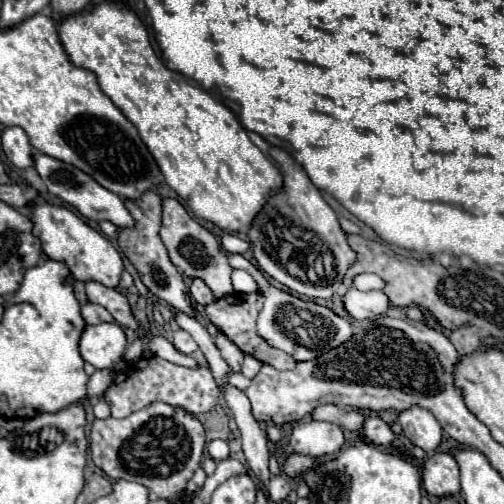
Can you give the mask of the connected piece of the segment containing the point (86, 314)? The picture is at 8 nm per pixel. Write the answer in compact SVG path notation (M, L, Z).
M85 304L83 308L81 308L81 314L83 314L83 320L87 322L87 324L101 324L101 322L115 322L113 320L113 316L103 308L103 306L99 306L99 304Z

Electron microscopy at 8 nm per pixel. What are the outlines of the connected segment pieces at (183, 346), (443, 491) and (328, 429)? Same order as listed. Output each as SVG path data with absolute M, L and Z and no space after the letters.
M177 330L173 336L173 346L183 352L183 354L193 354L197 350L197 342L185 332L185 330Z
M437 452L423 466L423 486L427 494L445 498L461 492L459 484L459 464L447 452Z
M301 422L293 428L289 444L297 454L305 456L329 456L341 450L345 438L343 430L331 422Z

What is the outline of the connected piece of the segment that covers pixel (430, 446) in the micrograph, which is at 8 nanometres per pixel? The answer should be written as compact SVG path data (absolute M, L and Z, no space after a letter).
M413 406L399 414L399 422L403 426L403 434L425 452L437 450L437 446L441 444L443 428L429 410Z

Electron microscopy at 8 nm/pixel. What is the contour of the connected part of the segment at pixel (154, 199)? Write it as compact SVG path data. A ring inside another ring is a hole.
M149 190L139 200L127 200L125 204L127 204L127 210L131 212L131 216L135 218L135 226L133 228L119 228L119 240L117 242L119 242L121 252L137 268L143 284L157 298L165 300L173 308L185 312L191 318L195 318L195 308L193 308L193 302L189 298L189 288L183 282L183 274L171 264L171 260L167 256L167 248L163 246L163 240L159 236L159 228L161 228L161 198L153 190Z

